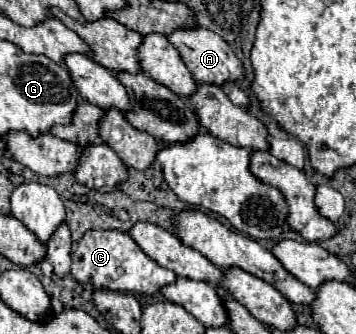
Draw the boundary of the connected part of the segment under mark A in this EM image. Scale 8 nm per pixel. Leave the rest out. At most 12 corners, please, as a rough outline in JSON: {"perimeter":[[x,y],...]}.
{"perimeter":[[205,27],[165,37],[195,81],[243,77],[231,47]]}

